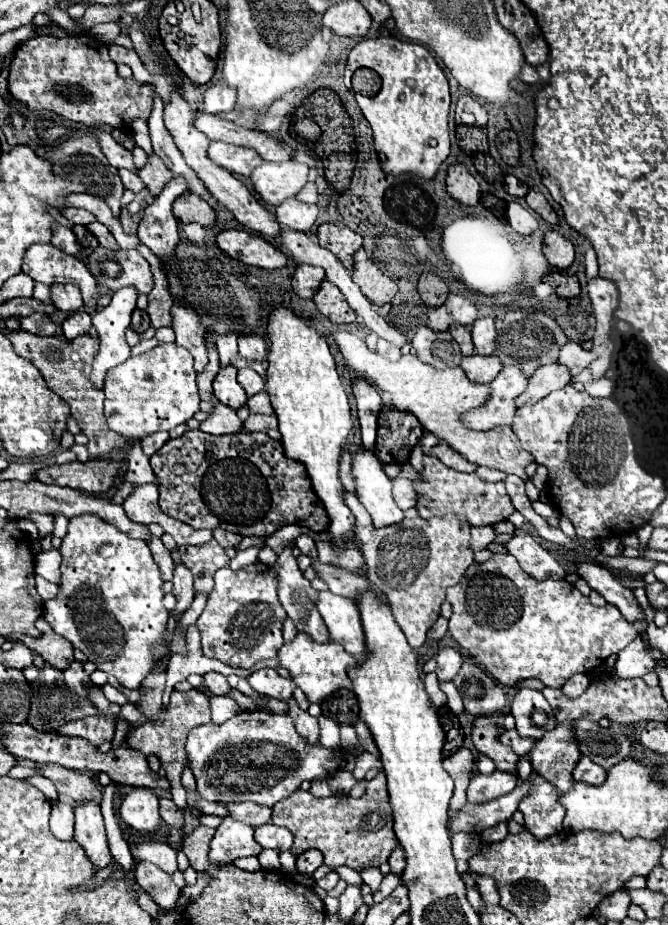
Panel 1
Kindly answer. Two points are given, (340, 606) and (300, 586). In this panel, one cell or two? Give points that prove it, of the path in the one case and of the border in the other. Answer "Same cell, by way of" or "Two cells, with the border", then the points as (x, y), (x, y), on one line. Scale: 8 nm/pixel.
Two cells, with the border (319, 592), (316, 607), (320, 612), (321, 618), (324, 620), (325, 626), (328, 628), (332, 642)

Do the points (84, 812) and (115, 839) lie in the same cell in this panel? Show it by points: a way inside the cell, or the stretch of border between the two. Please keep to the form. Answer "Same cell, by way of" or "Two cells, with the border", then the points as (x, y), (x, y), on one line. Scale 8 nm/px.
Two cells, with the border (100, 804), (109, 843), (109, 850), (113, 858)

